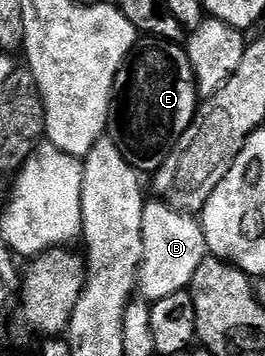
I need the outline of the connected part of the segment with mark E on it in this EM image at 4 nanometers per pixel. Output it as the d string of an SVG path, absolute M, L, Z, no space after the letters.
M142 38L118 71L108 128L111 133L114 131L112 136L122 149L122 157L138 173L153 174L166 161L184 130L188 130L199 107L198 82L185 47L159 38Z

